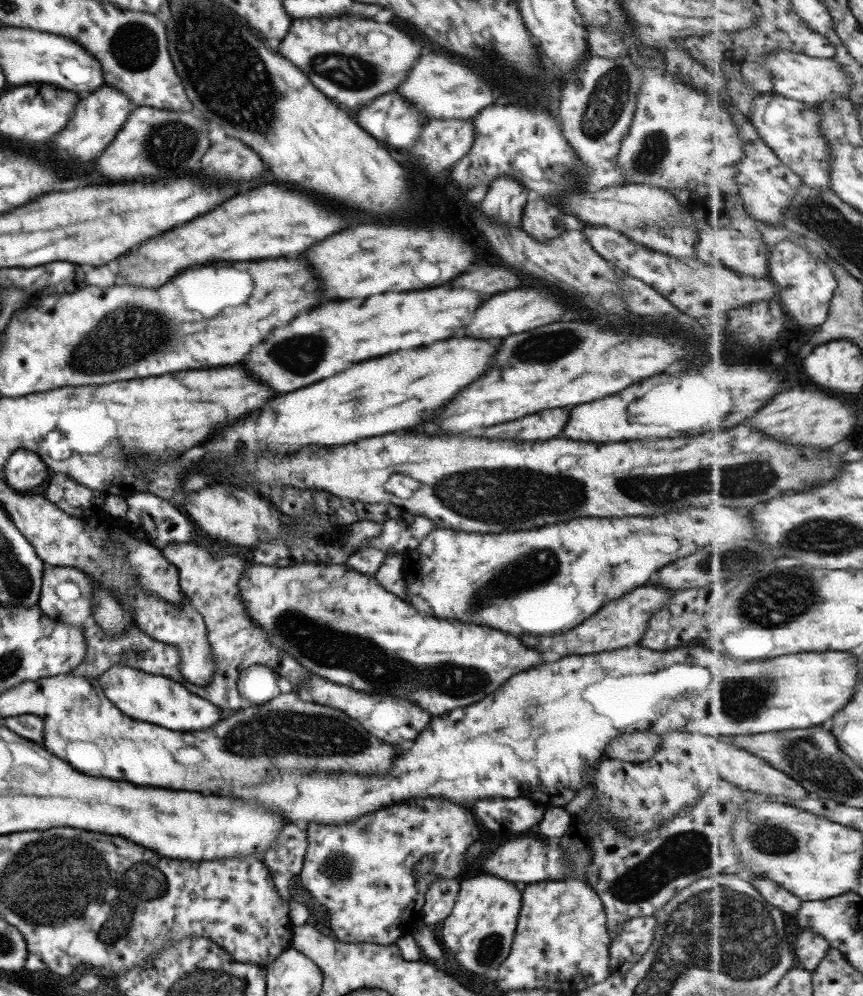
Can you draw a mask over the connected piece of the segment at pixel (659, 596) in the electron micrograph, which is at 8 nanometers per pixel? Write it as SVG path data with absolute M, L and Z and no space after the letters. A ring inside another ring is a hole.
M646 584L622 594L618 599L607 601L602 606L603 610L596 610L591 616L583 619L581 628L575 626L571 634L567 630L557 636L541 636L541 638L527 636L527 648L537 650L537 652L553 652L559 656L567 656L567 654L591 654L591 652L603 652L637 645L643 636L649 617L661 606L667 604L672 594L673 592L668 588Z

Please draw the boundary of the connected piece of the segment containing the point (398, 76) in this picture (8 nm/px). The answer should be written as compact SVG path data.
M323 16L305 18L305 20L293 20L289 26L289 32L283 40L275 43L275 47L293 66L306 75L309 82L317 90L325 94L331 100L339 100L347 108L359 108L373 101L375 97L395 90L395 86L403 80L406 72L411 68L414 60L423 52L425 42L419 36L413 36L411 32L393 26L393 24L377 24L373 20L361 20L361 18L323 18Z

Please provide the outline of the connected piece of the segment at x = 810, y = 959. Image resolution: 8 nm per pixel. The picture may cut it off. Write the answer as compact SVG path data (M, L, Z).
M801 932L794 934L796 957L799 958L799 962L802 964L803 969L813 972L818 964L829 954L830 942L817 932Z

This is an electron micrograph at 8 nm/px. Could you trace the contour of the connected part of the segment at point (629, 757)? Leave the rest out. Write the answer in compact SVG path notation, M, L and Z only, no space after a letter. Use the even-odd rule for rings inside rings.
M636 730L629 734L614 734L606 744L602 758L640 763L649 760L659 750L661 739L650 730Z

